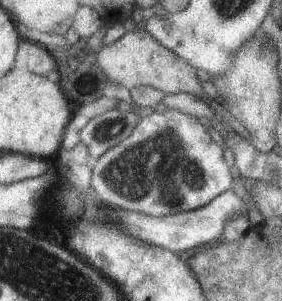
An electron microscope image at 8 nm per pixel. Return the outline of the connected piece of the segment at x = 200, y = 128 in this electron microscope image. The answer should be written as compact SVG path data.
M171 109L143 117L135 132L93 166L91 188L105 204L162 217L204 207L231 189L231 172L205 125Z

